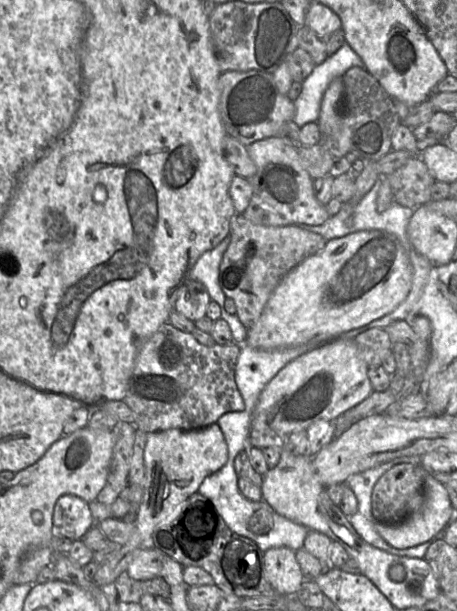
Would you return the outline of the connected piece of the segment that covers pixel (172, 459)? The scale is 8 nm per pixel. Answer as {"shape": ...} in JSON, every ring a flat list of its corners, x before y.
{"shape":[[217,423,196,430,182,430,179,428,147,433,144,449,145,476,143,482,143,498,134,517,133,533,128,542,122,545,120,551,108,562,100,566,93,582,99,587,111,584,119,575,126,573,135,555,143,549,154,549,152,535,160,526,171,522,185,504,187,499,195,493,202,481,209,475,221,469,228,460,228,446,225,437]]}

